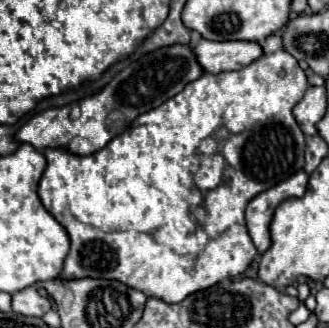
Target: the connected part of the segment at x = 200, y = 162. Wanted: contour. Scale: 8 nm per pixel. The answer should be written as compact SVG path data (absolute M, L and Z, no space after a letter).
M279 49L275 53L259 57L257 61L243 67L241 71L223 71L217 75L203 73L197 81L191 81L175 97L171 97L165 103L161 103L159 107L139 115L127 131L123 131L121 135L111 139L103 149L99 149L93 155L75 155L61 147L59 149L49 149L49 147L43 149L43 155L47 159L47 169L39 181L39 199L41 199L43 207L67 229L69 239L71 239L69 255L65 257L63 269L57 279L61 279L61 281L73 281L73 279L85 279L85 277L115 279L115 281L125 283L131 289L145 293L147 297L155 297L165 303L179 303L181 299L185 299L187 295L191 295L195 291L209 289L227 277L241 275L249 267L249 263L259 255L249 233L247 233L247 227L245 227L243 213L245 213L247 203L261 191L289 179L291 175L301 171L305 165L305 159L303 159L305 135L299 129L299 125L291 113L293 105L303 99L305 89L307 89L307 77L305 77L303 69L299 67L297 59L293 55L289 55L285 49Z

